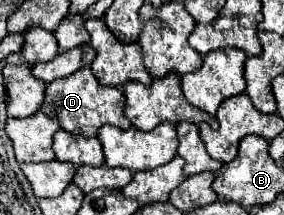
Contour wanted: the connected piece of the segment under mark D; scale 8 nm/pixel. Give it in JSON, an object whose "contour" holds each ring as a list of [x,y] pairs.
{"contour":[[[80,68],[72,76],[66,76],[62,80],[54,80],[46,86],[46,96],[44,96],[40,110],[48,118],[58,120],[62,130],[72,132],[72,134],[80,134],[84,138],[92,138],[98,134],[98,130],[104,124],[114,124],[122,130],[130,128],[130,120],[124,116],[124,104],[126,104],[126,98],[120,88],[100,86],[90,68]]]}

